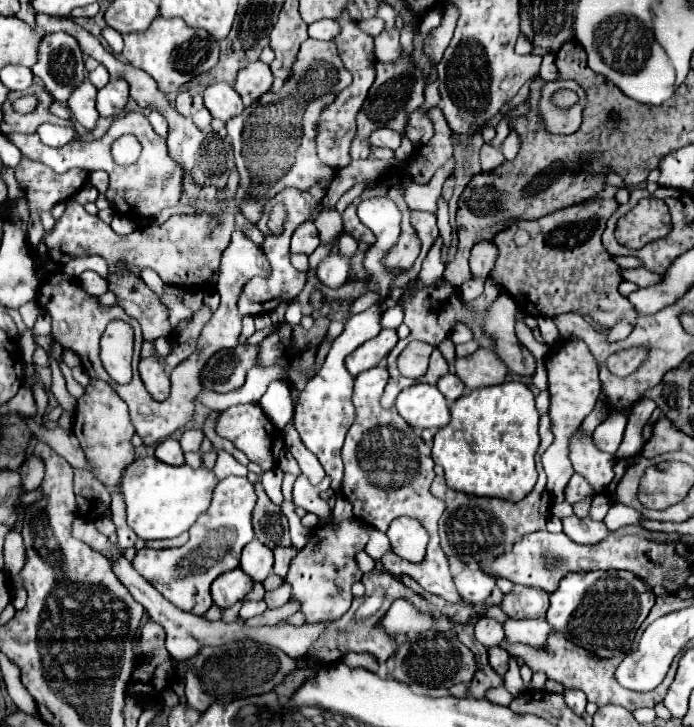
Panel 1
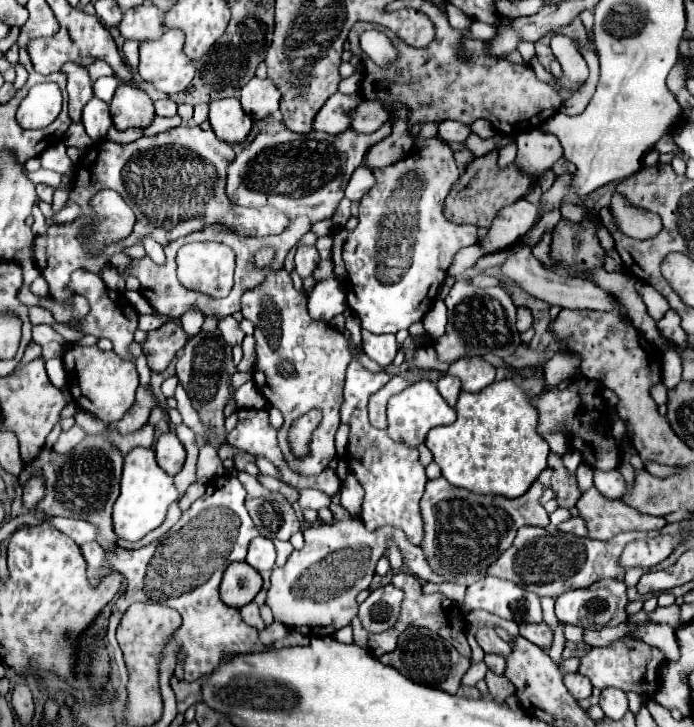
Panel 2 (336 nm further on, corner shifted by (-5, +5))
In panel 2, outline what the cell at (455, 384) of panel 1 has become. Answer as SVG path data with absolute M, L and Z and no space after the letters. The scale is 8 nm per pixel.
M442 375L442 377L436 381L436 387L438 387L440 395L448 401L448 405L454 407L454 405L456 405L456 399L458 399L458 395L460 395L460 391L462 391L458 377Z

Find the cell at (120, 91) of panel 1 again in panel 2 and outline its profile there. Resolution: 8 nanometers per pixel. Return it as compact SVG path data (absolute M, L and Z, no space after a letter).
M120 83L112 101L110 113L116 129L146 127L154 119L152 99L134 83Z

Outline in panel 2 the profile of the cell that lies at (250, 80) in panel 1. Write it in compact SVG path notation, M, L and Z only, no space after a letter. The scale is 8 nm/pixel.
M252 77L244 87L240 95L240 103L248 115L254 119L264 119L270 111L278 109L280 93L276 85L270 79L258 79Z

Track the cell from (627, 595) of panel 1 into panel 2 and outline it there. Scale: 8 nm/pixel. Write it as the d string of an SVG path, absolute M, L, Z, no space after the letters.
M602 579L586 589L574 589L574 591L562 593L556 599L556 617L566 625L578 625L582 629L616 627L628 619L626 605L628 605L626 585L618 579Z

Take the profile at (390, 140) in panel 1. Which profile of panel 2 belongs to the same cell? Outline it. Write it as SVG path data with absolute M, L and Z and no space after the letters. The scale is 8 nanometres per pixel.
M442 121L442 123L438 125L438 137L444 139L446 143L450 143L450 141L462 143L468 135L470 135L470 127L462 125L462 123L458 123L458 121Z

